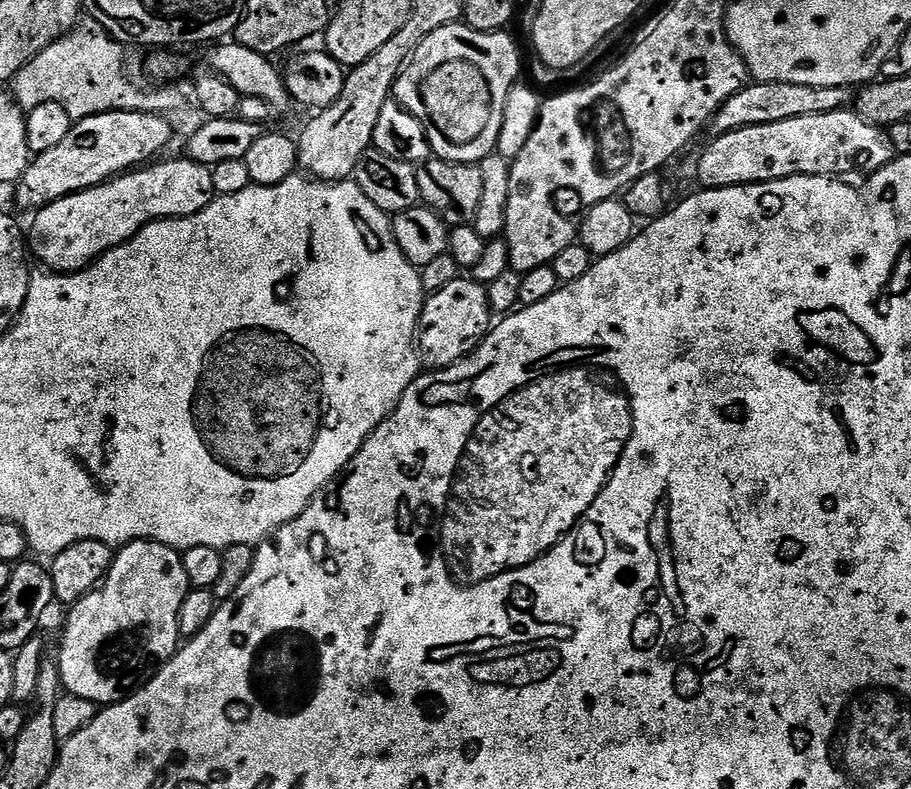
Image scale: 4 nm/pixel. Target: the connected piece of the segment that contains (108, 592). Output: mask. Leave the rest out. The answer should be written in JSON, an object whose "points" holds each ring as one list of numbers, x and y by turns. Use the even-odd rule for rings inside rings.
{"points":[[133,540,131,544,125,544,115,553,112,561,112,569,104,577,103,585,95,588,90,594,86,594,77,604,71,605,67,609,68,621,64,624,64,633,60,636,60,656,58,655,58,667,60,670,60,682,63,691,70,696,88,699,97,706,107,706,116,704,119,700,125,700,137,688,148,683,156,674,156,669,167,660,172,659,178,651,181,643,180,634,180,611,182,602,188,597,190,585,186,578,184,561,181,553,174,548,168,548,165,544,159,544,153,540]]}

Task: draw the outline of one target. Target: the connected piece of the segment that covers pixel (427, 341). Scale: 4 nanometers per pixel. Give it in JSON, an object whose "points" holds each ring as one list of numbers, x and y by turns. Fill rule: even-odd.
{"points":[[471,278,450,282,450,286,431,293,420,312,416,327,416,352,420,355,421,365,428,370,439,370,459,364,482,343,493,324,494,313,488,304,485,285]]}

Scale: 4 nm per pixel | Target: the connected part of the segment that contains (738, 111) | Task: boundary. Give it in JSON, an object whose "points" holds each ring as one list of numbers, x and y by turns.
{"points":[[794,82,749,83,721,106,710,121,716,136,724,136,734,130,750,126,762,126,774,122,786,122,786,118,806,118,810,114,830,114,847,109,853,103,851,87,842,86,794,86]]}

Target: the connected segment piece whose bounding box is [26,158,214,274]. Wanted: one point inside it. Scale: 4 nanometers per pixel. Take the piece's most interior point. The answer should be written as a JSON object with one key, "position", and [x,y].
{"position":[70,234]}

